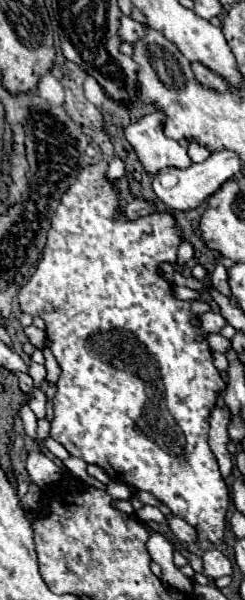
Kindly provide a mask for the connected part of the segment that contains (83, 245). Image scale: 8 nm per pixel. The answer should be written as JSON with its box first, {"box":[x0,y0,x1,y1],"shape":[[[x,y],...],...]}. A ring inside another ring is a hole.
{"box":[19,161,229,543],"shape":[[[99,161],[95,165],[87,165],[75,183],[65,191],[61,197],[61,203],[51,219],[51,229],[47,231],[47,243],[43,247],[43,257],[33,273],[33,277],[25,283],[25,287],[19,291],[19,303],[21,311],[31,317],[41,317],[45,321],[45,333],[49,347],[61,365],[61,375],[57,381],[57,395],[55,395],[55,419],[51,423],[51,437],[59,441],[71,455],[81,457],[87,463],[93,463],[111,477],[111,481],[125,483],[137,491],[149,491],[159,501],[163,501],[177,517],[191,523],[197,533],[199,541],[211,541],[211,543],[223,543],[223,531],[225,531],[225,515],[229,509],[229,489],[219,473],[219,465],[215,455],[209,449],[207,433],[209,433],[209,415],[215,409],[215,401],[219,395],[225,393],[227,385],[221,377],[221,373],[213,365],[213,355],[207,339],[199,339],[201,327],[193,325],[193,319],[199,317],[191,311],[189,301],[181,301],[173,293],[173,285],[163,277],[161,263],[175,263],[177,261],[177,247],[181,243],[181,229],[177,227],[177,221],[171,213],[153,213],[147,217],[139,217],[135,221],[129,221],[121,207],[119,207],[119,191],[117,187],[107,179],[107,163]]]}

